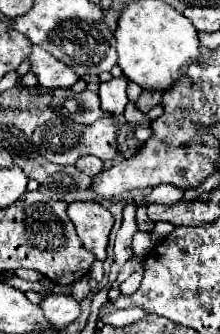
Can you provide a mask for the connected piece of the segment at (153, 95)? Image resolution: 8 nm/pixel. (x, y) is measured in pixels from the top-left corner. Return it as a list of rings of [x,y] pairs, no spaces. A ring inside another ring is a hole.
[[[142,90],[142,94],[140,94],[136,106],[138,106],[138,110],[148,112],[152,106],[156,106],[156,104],[160,104],[160,102],[162,102],[162,92],[156,92],[156,90]]]

